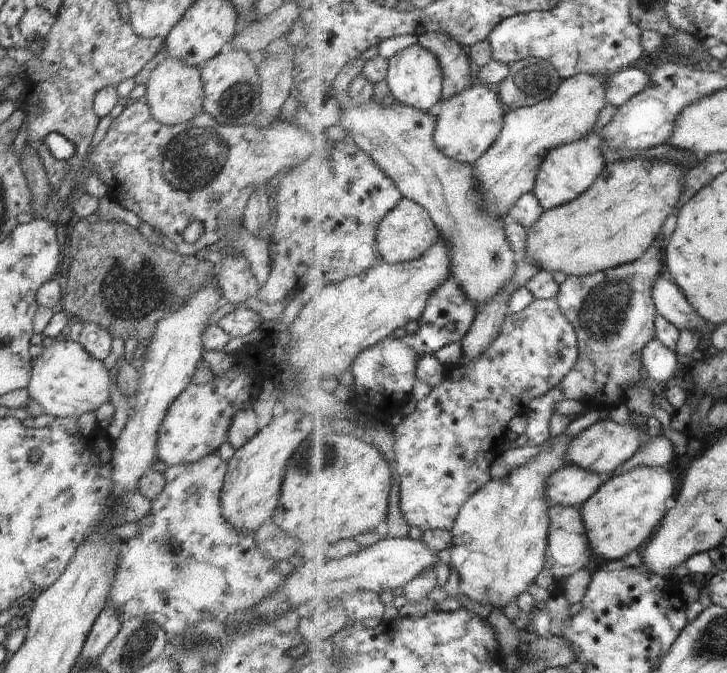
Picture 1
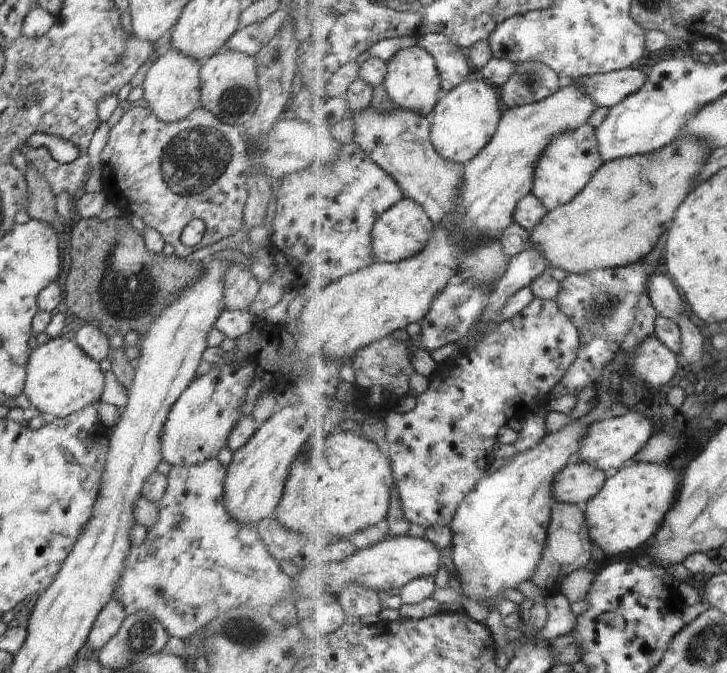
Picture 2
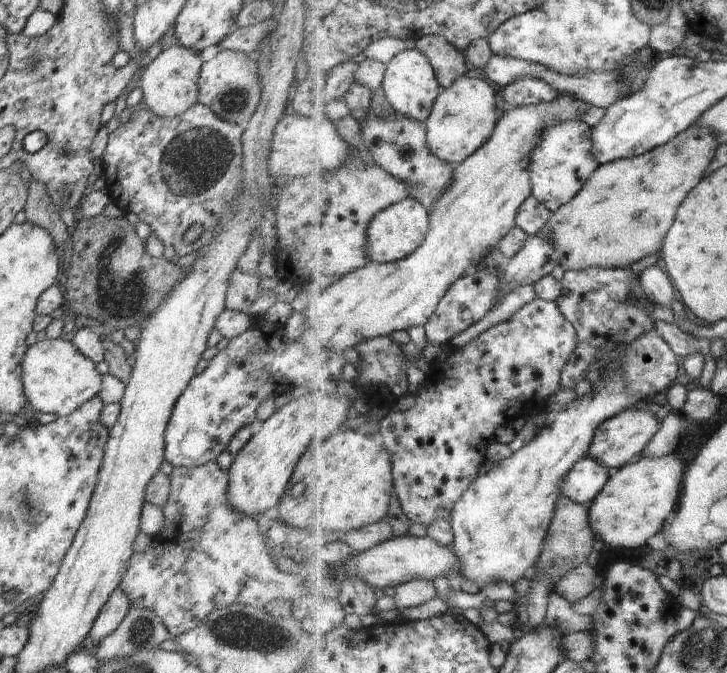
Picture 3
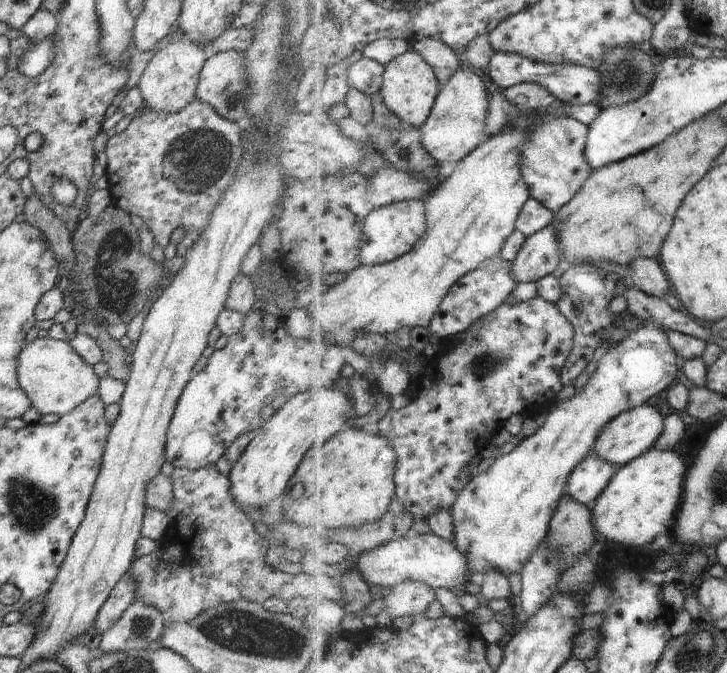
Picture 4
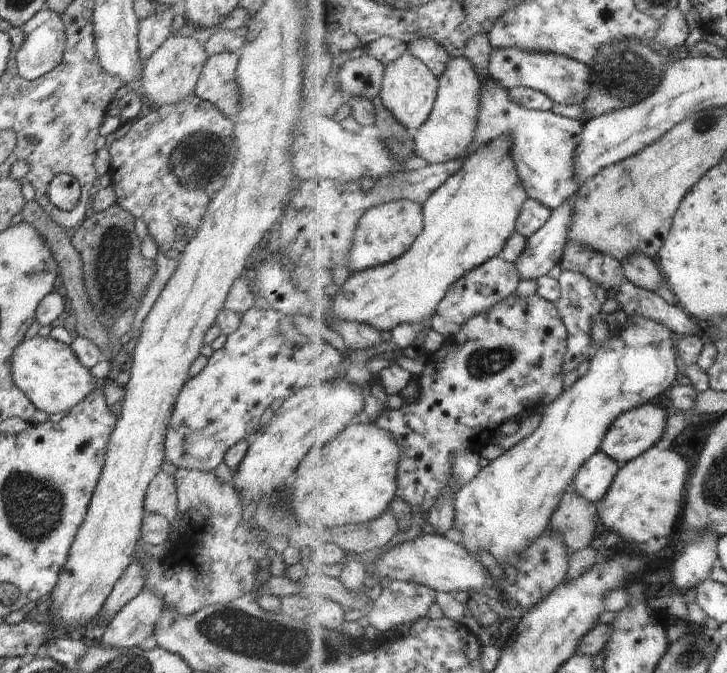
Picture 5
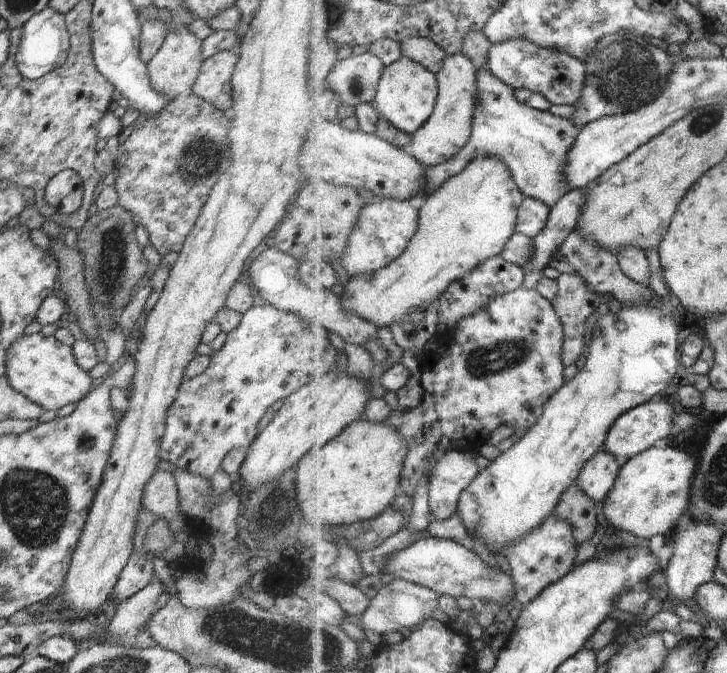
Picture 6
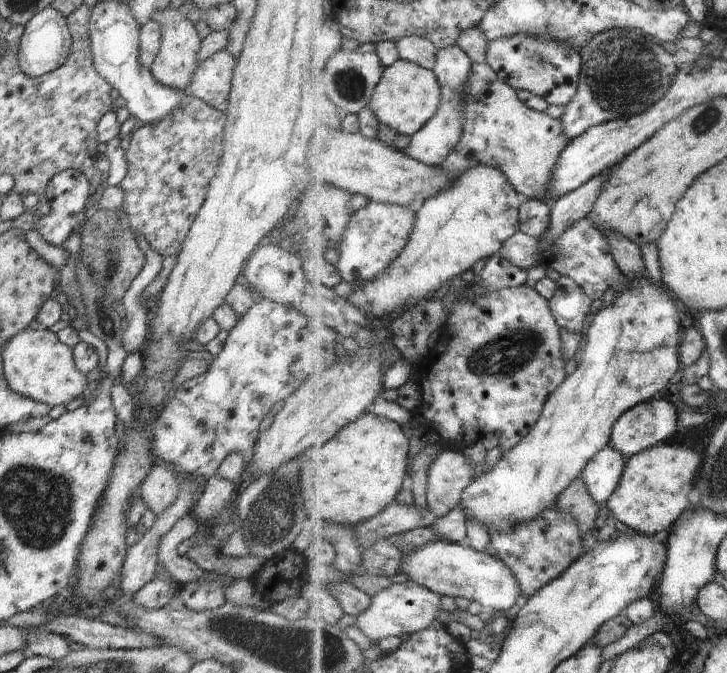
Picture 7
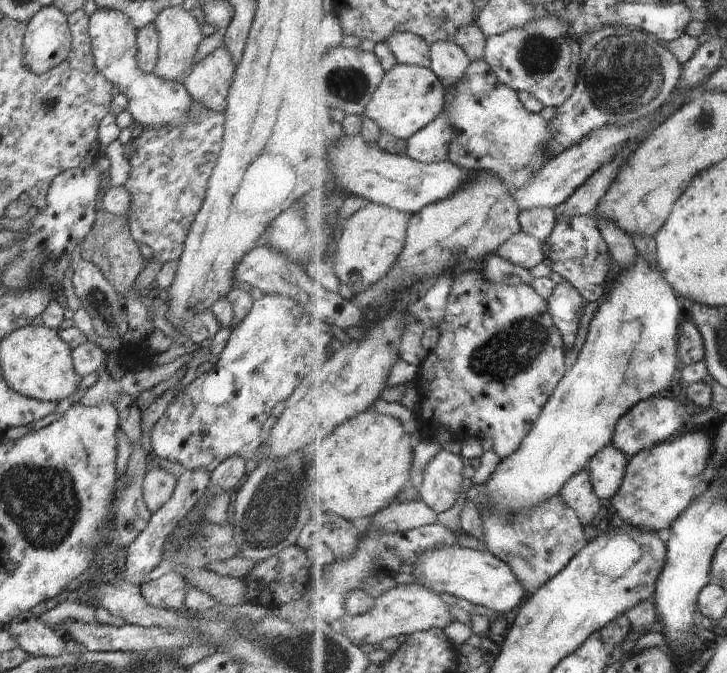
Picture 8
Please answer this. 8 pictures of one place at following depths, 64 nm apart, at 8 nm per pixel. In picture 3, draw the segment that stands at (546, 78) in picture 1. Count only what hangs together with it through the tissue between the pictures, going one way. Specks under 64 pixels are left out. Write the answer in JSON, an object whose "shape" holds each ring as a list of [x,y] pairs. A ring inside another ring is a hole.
{"shape":[[[536,75],[520,77],[513,84],[508,85],[503,93],[511,108],[552,102],[561,95],[555,86]]]}

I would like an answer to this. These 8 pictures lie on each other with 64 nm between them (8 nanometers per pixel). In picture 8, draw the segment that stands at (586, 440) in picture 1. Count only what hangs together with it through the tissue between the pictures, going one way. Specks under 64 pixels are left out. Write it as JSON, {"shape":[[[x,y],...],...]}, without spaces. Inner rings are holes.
{"shape":[[[652,397],[637,404],[619,422],[618,432],[614,437],[614,444],[622,449],[631,459],[643,450],[652,450],[656,445],[660,445],[670,440],[682,426],[686,424],[686,406],[680,401],[666,397]]]}

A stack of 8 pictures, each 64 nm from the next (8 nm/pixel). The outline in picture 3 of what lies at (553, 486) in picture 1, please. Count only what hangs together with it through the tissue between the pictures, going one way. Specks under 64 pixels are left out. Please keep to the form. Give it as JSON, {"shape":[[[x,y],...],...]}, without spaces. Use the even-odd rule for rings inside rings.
{"shape":[[[581,458],[570,470],[561,494],[590,506],[603,492],[614,472],[595,458]]]}

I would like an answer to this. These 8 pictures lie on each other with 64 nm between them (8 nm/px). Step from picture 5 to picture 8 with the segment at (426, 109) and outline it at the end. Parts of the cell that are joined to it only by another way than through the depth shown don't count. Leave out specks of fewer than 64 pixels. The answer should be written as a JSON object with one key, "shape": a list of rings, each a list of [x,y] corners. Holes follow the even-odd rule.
{"shape":[[[399,62],[386,73],[381,88],[374,93],[373,101],[363,117],[368,115],[384,131],[408,140],[444,114],[447,110],[447,93],[445,83],[434,69]]]}

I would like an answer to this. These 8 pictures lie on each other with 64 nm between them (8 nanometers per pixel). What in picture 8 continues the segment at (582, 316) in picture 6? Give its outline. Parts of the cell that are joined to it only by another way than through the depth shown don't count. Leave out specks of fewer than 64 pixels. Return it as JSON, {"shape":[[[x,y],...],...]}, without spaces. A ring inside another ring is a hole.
{"shape":[[[568,279],[557,286],[554,294],[548,299],[550,312],[565,338],[567,350],[572,350],[576,344],[576,336],[580,332],[580,320],[584,316],[584,308],[588,301]]]}

